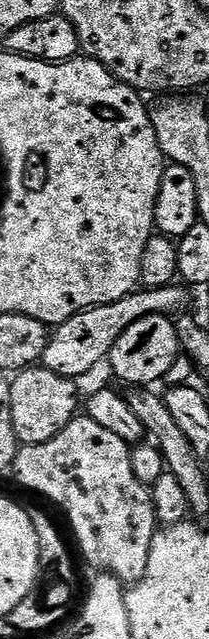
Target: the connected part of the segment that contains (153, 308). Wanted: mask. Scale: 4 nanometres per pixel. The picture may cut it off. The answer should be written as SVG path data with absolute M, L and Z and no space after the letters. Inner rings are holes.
M183 285L136 289L121 301L90 307L87 311L77 313L50 332L41 360L42 366L66 379L82 380L82 375L89 374L102 359L104 362L110 356L117 337L121 337L121 333L125 333L133 321L141 321L141 317L150 315L178 316L187 303L187 294L188 288Z

